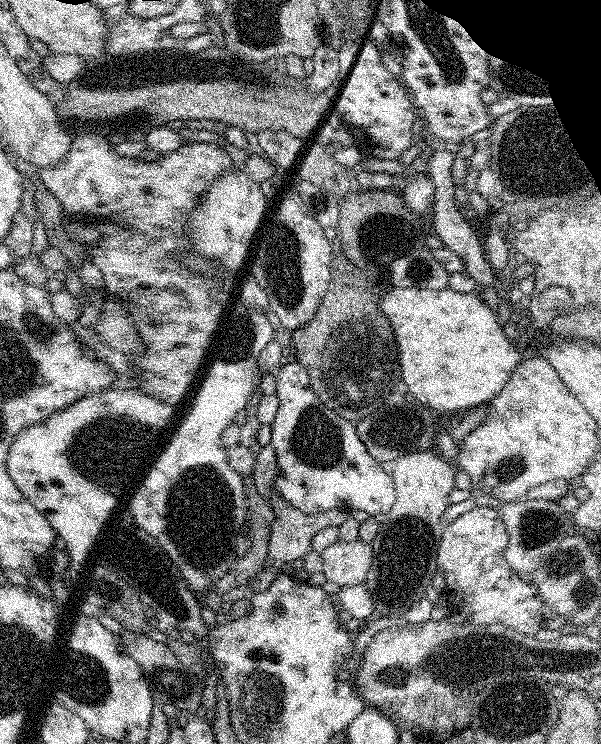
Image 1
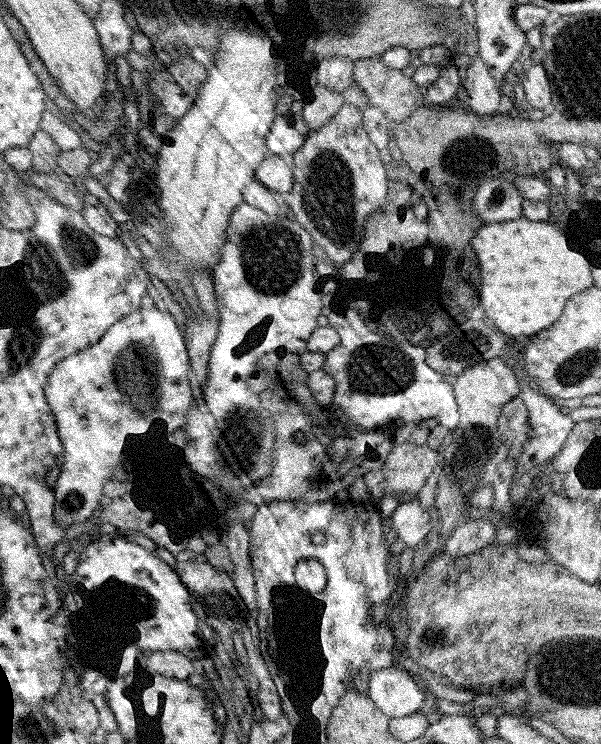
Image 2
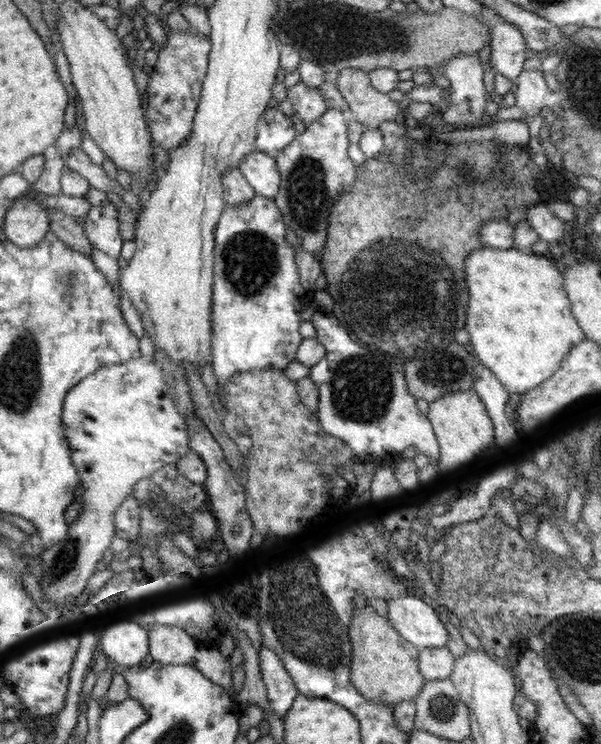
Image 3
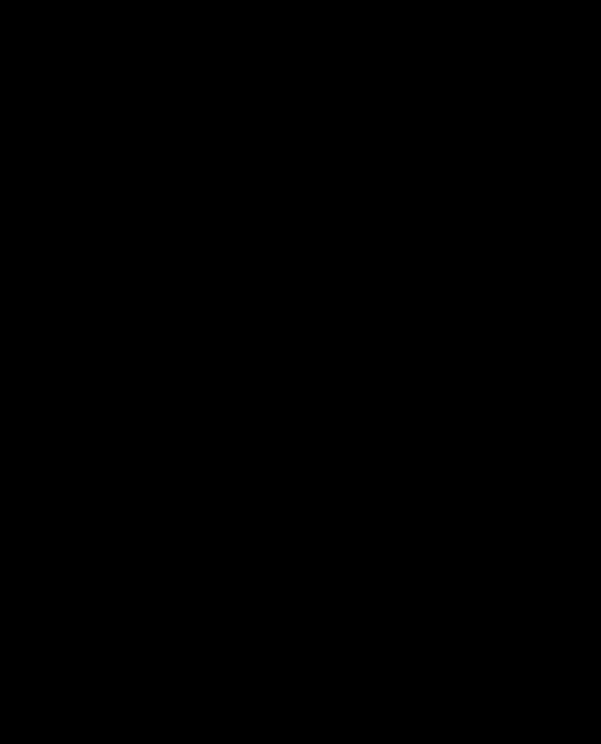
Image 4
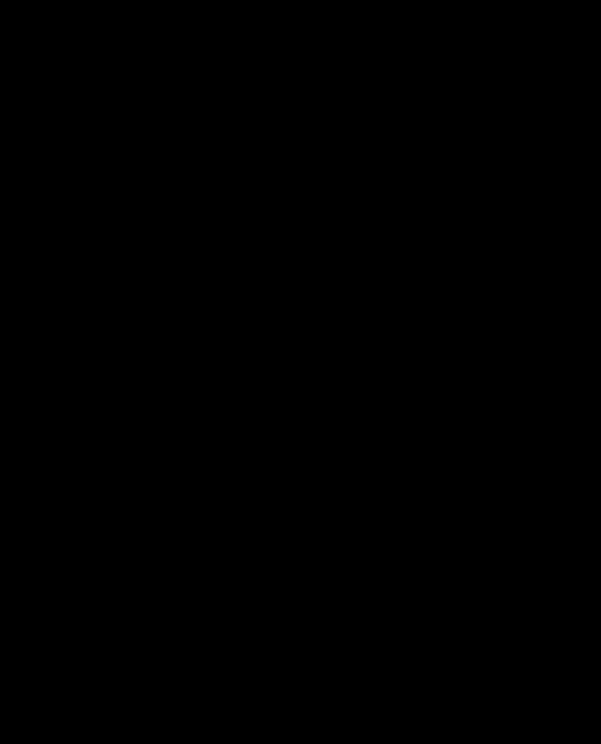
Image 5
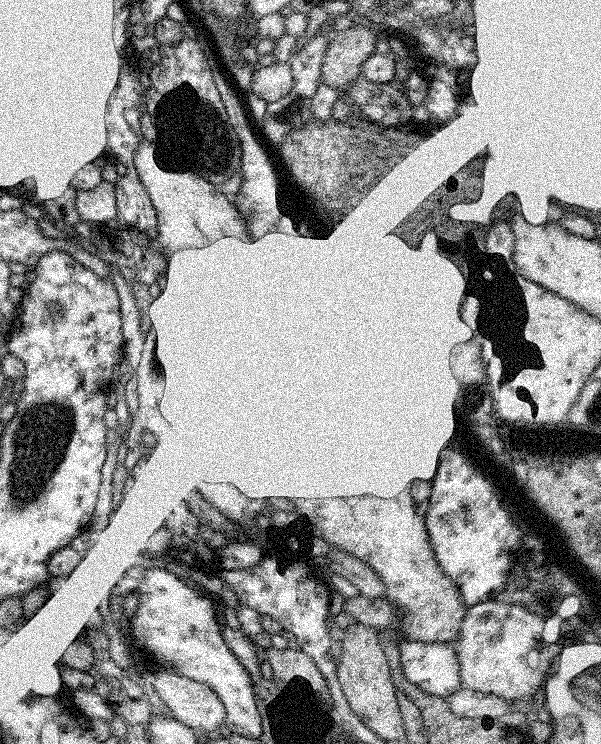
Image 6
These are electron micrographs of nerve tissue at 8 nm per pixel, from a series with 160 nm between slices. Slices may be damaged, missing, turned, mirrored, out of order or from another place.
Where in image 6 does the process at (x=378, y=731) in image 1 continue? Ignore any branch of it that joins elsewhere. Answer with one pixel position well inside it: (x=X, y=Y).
(x=433, y=666)

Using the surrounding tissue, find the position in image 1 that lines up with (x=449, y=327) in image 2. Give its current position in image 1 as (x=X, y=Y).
(x=378, y=393)

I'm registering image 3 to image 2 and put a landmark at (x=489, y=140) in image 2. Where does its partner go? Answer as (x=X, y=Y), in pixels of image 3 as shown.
(x=478, y=161)

